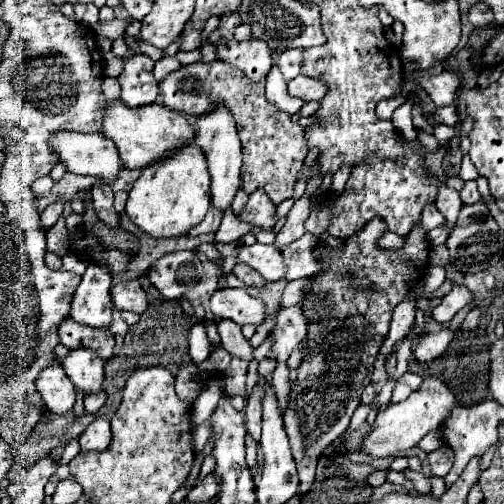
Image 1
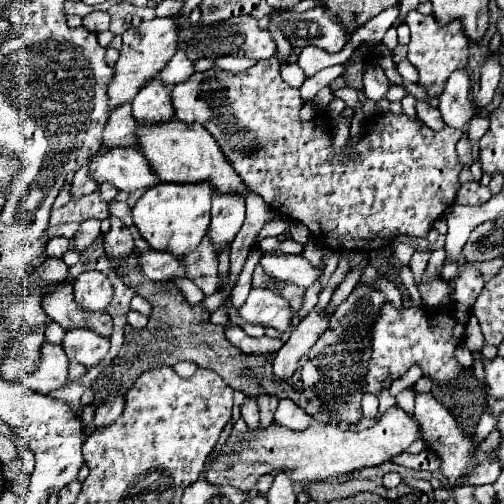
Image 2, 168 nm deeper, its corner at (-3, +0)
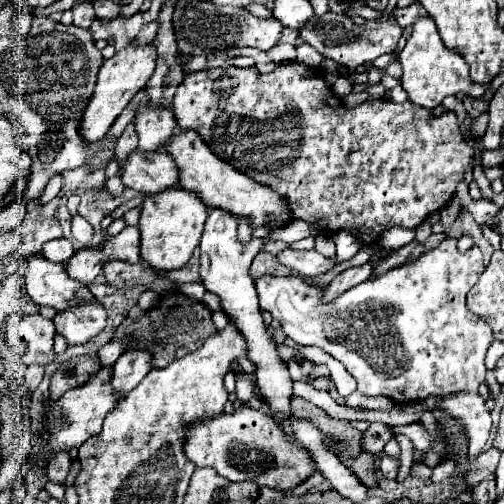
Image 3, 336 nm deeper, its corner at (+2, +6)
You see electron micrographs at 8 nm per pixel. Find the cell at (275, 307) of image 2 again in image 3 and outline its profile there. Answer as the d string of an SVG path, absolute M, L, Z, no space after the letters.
M446 236L436 248L422 254L418 260L402 264L382 276L370 278L332 302L322 302L326 288L304 282L302 276L260 276L256 280L256 290L260 298L260 308L268 310L284 328L284 332L298 344L316 346L332 354L344 364L344 368L356 378L358 390L368 396L386 396L396 404L424 402L428 396L440 396L438 408L448 412L458 420L468 436L470 454L468 466L474 468L478 454L482 452L490 436L490 412L484 400L478 396L478 386L484 382L486 366L484 356L494 336L490 326L478 318L468 306L466 296L470 288L478 282L484 272L482 252L472 246L466 254L456 248L458 238Z

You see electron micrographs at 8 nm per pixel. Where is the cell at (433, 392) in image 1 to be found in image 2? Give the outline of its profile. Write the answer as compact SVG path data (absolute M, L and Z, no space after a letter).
M389 408L373 428L361 432L323 422L311 422L311 426L301 432L273 424L267 430L245 434L245 438L239 442L227 442L219 456L211 462L205 478L213 486L231 484L241 492L253 490L257 476L261 474L287 472L295 482L329 480L333 476L355 472L363 466L379 466L405 452L419 438L419 422L415 420L415 416L403 412L401 408Z

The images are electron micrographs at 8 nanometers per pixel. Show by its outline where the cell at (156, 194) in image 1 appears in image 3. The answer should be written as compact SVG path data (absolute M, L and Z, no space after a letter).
M170 188L160 194L150 194L142 202L142 214L140 214L140 256L148 268L154 272L170 272L180 270L192 256L194 248L200 242L200 236L204 232L206 222L206 206L202 200L184 188Z

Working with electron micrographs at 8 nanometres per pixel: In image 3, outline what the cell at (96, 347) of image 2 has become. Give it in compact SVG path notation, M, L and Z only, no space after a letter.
M100 302L78 304L78 308L68 308L66 312L58 312L54 316L54 326L56 326L56 332L62 334L68 344L86 344L88 340L92 340L94 336L98 336L104 330L106 310L104 310L104 306Z

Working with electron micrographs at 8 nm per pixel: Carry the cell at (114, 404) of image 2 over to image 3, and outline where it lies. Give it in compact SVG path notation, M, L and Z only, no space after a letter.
M126 350L114 364L114 376L112 386L120 396L126 396L134 386L140 384L140 380L150 372L150 352L146 350Z

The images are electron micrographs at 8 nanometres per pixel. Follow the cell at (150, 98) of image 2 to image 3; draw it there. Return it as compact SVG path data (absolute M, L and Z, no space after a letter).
M142 104L136 114L136 132L140 138L138 150L142 152L162 152L166 150L166 144L174 136L176 118L172 110L166 108L150 108L148 104Z

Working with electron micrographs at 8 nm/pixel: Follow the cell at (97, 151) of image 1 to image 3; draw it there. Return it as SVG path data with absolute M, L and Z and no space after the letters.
M132 152L120 176L124 186L142 194L158 194L166 188L180 186L178 166L166 152Z

